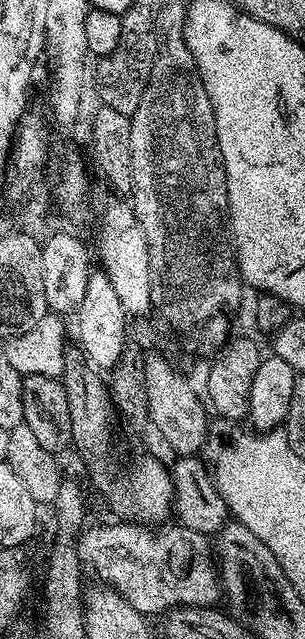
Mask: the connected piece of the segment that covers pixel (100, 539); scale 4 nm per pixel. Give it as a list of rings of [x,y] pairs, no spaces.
[[[130,521],[119,522],[85,528],[78,536],[75,547],[81,564],[92,565],[102,579],[100,581],[115,588],[132,608],[146,617],[152,617],[154,613],[162,615],[178,607],[213,607],[221,600],[222,588],[214,562],[211,536],[179,523],[170,523],[154,530]]]

